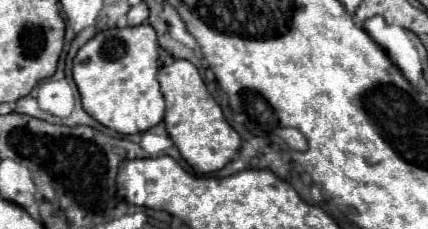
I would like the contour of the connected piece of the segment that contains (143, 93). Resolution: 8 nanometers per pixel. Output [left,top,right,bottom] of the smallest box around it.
[73,23,165,135]

